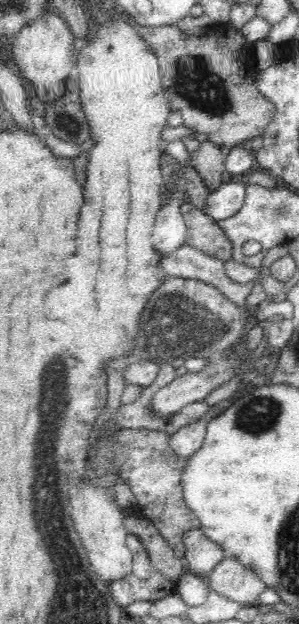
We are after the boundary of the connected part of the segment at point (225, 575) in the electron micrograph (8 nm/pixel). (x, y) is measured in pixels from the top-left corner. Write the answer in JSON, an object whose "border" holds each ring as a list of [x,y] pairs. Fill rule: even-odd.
{"border":[[[224,557],[205,577],[211,591],[245,606],[258,605],[259,594],[268,589],[261,578],[235,557]]]}

